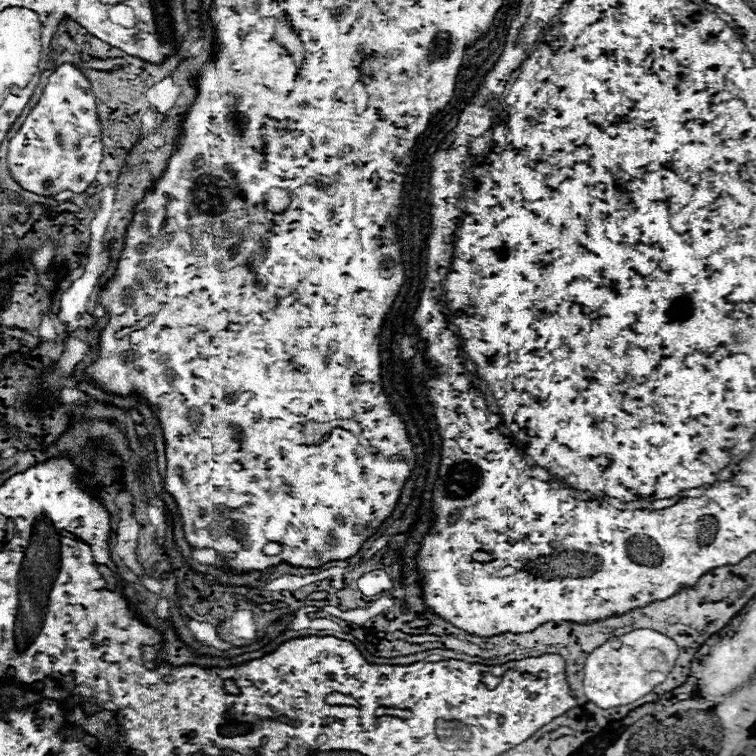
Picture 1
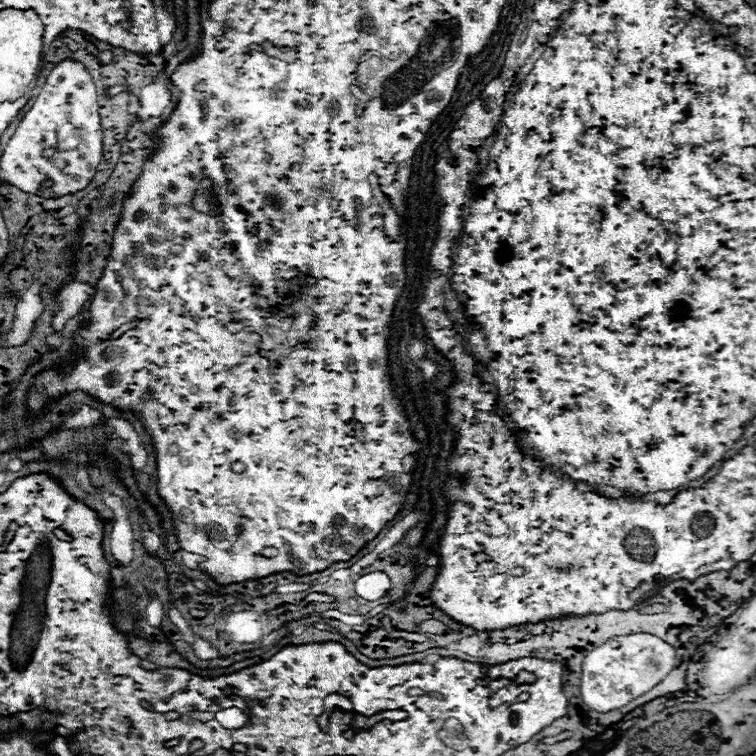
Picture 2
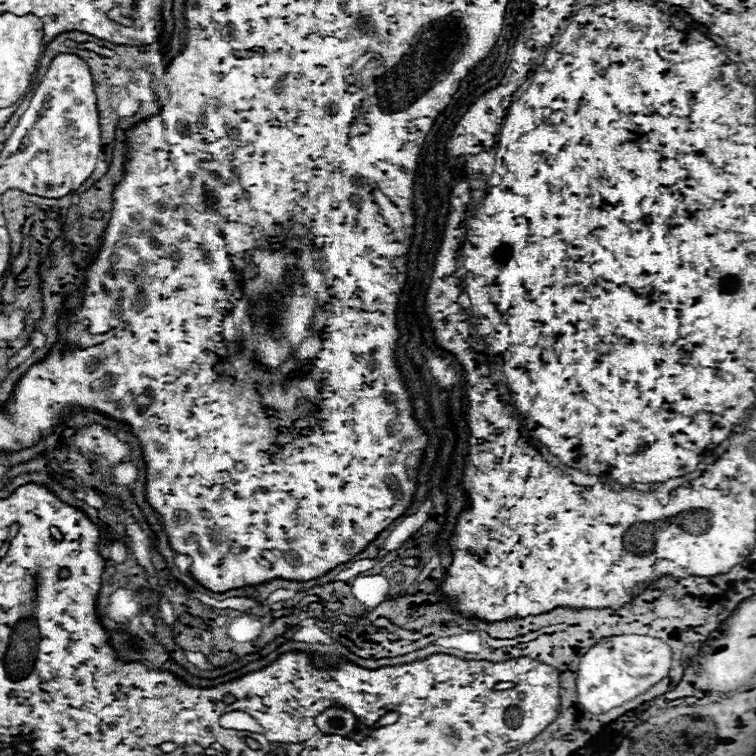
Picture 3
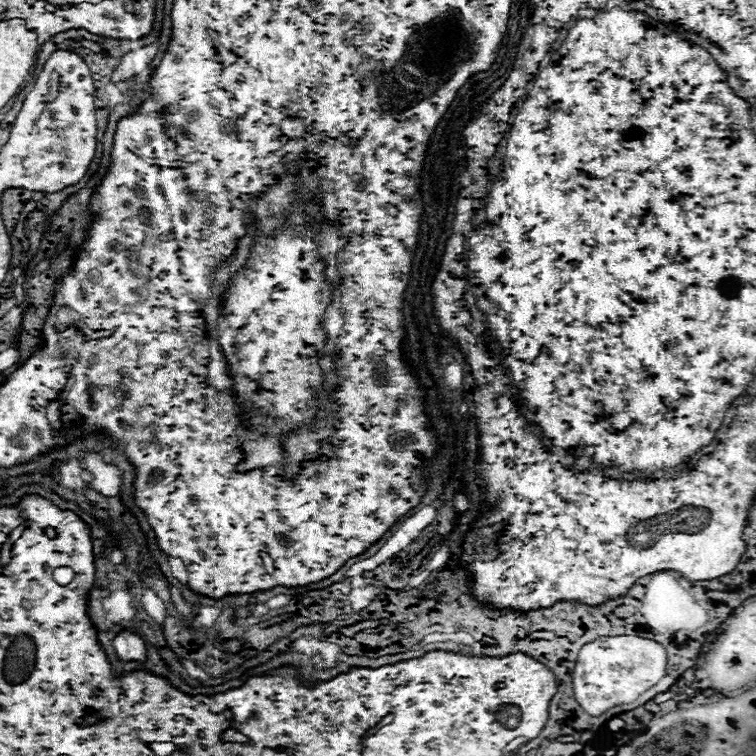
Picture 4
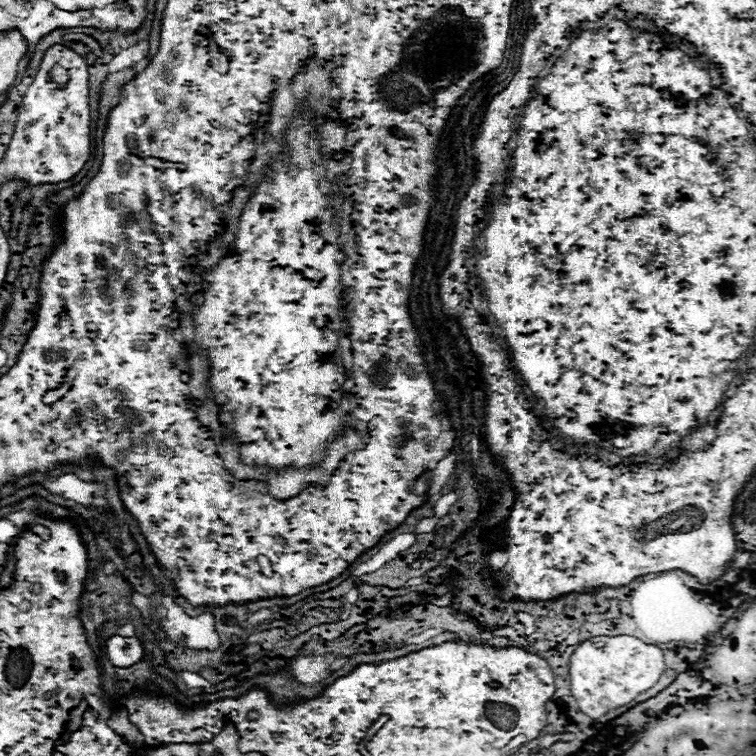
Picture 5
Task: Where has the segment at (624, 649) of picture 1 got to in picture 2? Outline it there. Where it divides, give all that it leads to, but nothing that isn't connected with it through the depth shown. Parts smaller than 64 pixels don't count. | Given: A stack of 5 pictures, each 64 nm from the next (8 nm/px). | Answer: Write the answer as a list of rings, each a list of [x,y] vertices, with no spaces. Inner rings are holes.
[[[648,633],[614,636],[602,646],[594,648],[588,656],[584,656],[580,676],[582,702],[596,712],[620,708],[630,700],[646,694],[648,688],[652,690],[660,680],[664,680],[674,668],[674,658],[676,650],[658,636]]]

